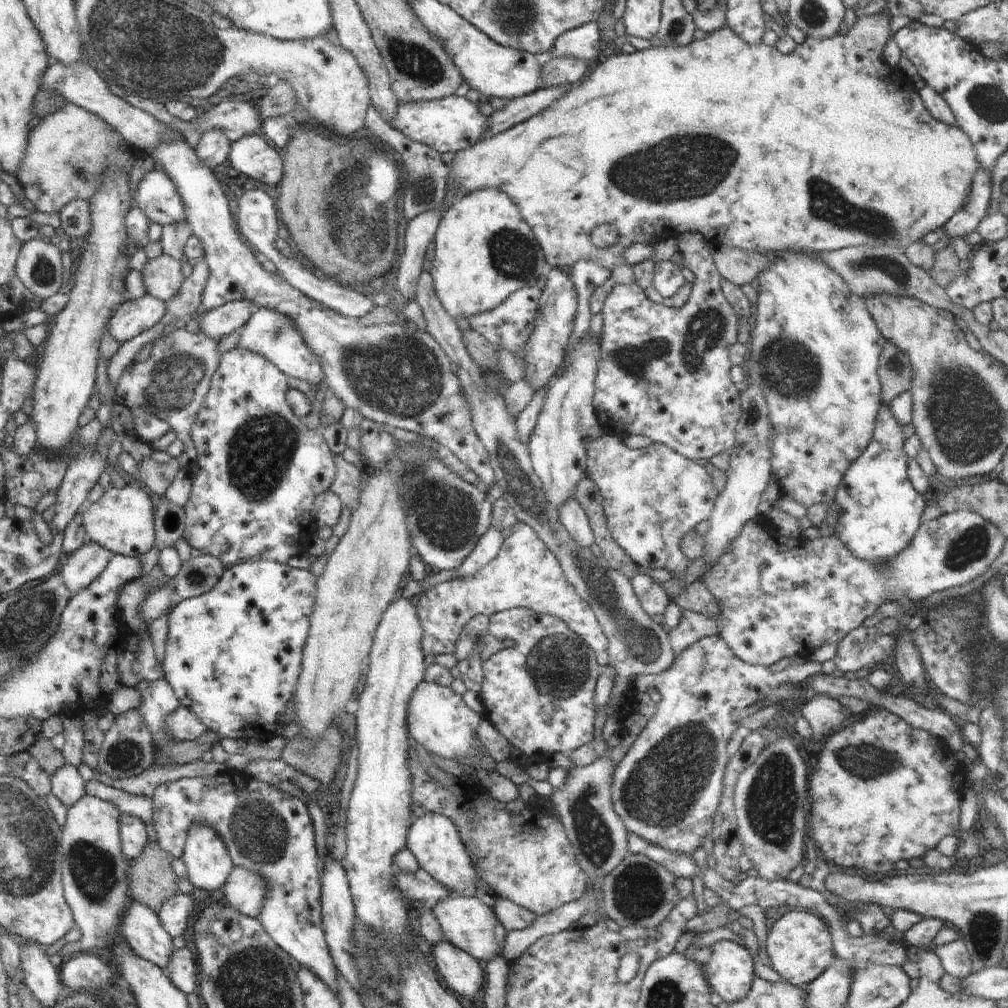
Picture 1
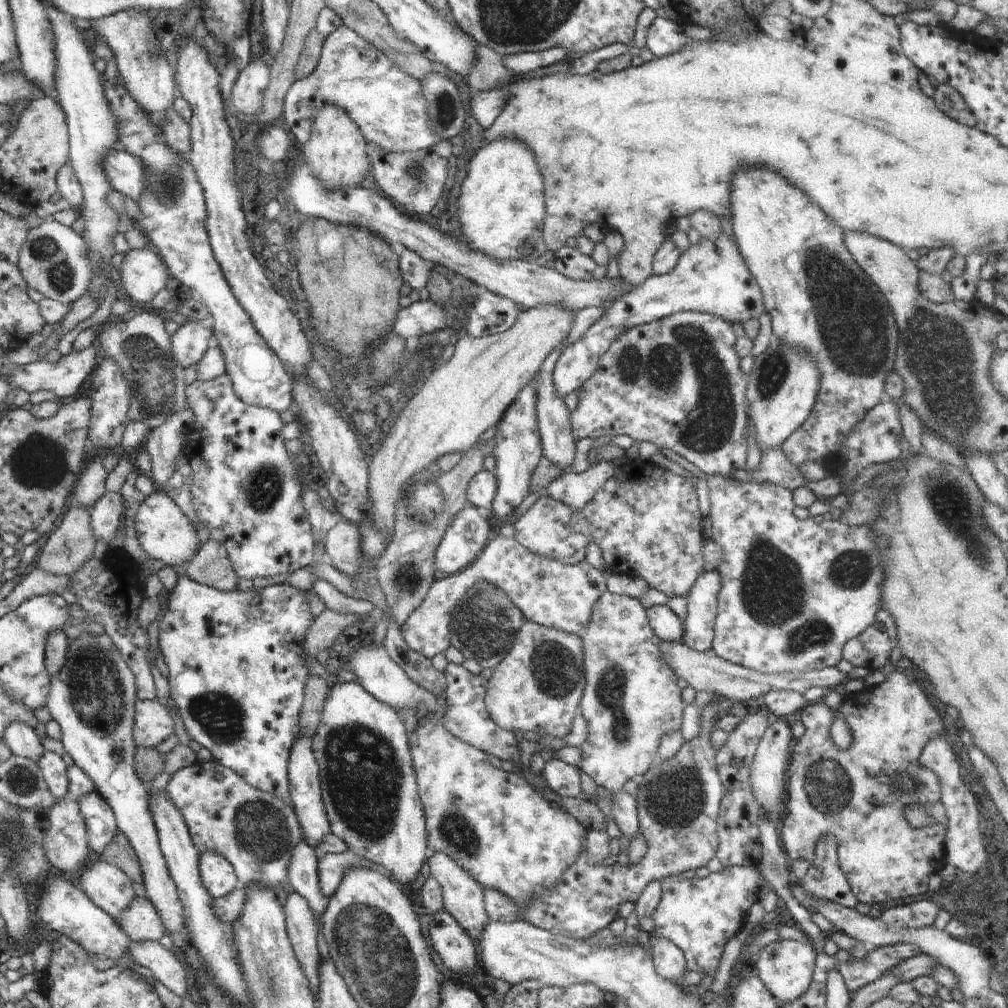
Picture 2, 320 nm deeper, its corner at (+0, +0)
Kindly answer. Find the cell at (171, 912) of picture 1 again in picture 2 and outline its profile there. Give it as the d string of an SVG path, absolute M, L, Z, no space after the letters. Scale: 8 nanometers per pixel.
M134 897L114 922L131 941L159 941L166 934L155 906L144 897Z

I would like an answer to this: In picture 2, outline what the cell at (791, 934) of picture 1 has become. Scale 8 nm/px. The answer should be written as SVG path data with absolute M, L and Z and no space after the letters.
M778 939L767 944L753 960L752 970L780 1006L790 1004L808 990L812 982L817 957L811 945L812 943L805 944L790 939Z

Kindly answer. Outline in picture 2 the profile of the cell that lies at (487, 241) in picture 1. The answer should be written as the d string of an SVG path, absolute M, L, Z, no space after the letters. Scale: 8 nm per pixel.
M512 137L488 141L473 153L469 171L456 200L458 230L463 242L494 260L520 259L534 263L547 250L543 239L544 181L532 149Z

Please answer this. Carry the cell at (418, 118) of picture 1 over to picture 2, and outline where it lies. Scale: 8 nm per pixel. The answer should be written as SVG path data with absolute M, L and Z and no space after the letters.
M346 25L339 26L325 37L321 55L316 68L304 78L293 82L283 102L282 126L294 133L294 138L304 144L311 134L312 122L325 105L334 105L346 111L346 114L358 125L365 141L381 148L387 153L405 153L431 148L443 139L433 133L429 126L427 102L424 98L421 82L391 61L387 54L378 50L365 38L350 30Z

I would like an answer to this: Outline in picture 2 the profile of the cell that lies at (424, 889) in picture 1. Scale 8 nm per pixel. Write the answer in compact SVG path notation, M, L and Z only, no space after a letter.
M347 848L343 853L328 853L318 859L318 880L322 894L325 897L330 897L338 888L344 872L358 867L378 871L380 874L390 878L389 874L381 866L359 857Z

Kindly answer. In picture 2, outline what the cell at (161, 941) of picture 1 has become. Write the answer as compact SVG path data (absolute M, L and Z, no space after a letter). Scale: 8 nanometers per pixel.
M93 855L78 876L81 891L113 919L136 897L131 878L100 856Z

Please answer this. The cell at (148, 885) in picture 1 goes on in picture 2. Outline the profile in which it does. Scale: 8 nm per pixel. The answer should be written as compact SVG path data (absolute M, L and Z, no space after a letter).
M118 830L112 842L99 855L104 861L119 868L132 882L143 882L143 874L135 850L125 834Z

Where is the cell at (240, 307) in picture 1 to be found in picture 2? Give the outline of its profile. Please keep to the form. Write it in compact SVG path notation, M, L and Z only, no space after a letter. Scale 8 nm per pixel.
M189 320L170 337L171 354L184 369L197 364L213 345L213 331L197 320Z

